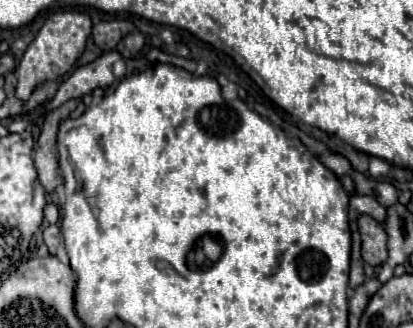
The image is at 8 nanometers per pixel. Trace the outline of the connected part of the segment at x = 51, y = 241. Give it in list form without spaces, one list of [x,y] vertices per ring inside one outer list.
[[[48,225],[48,227],[44,229],[44,243],[46,243],[46,247],[48,247],[48,251],[50,251],[52,255],[56,255],[56,249],[58,249],[60,241],[62,241],[60,227],[58,227],[58,225]]]

